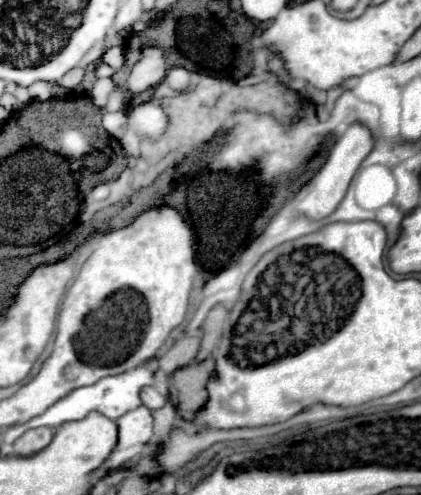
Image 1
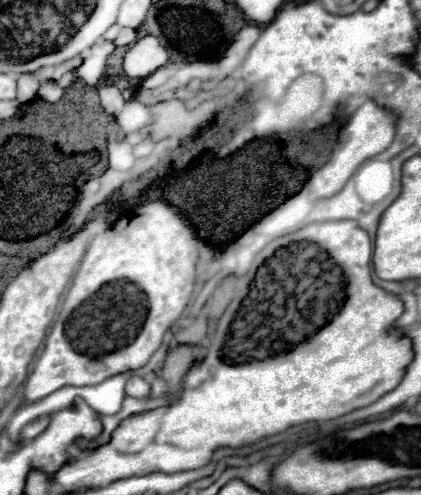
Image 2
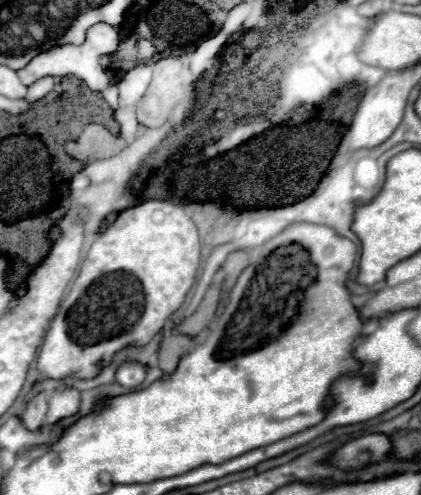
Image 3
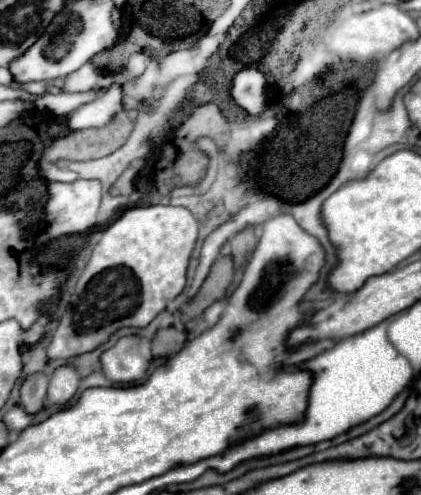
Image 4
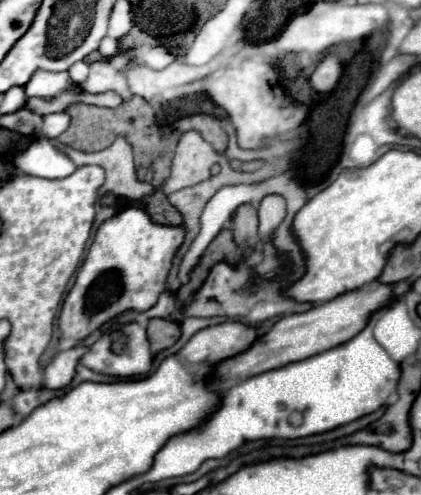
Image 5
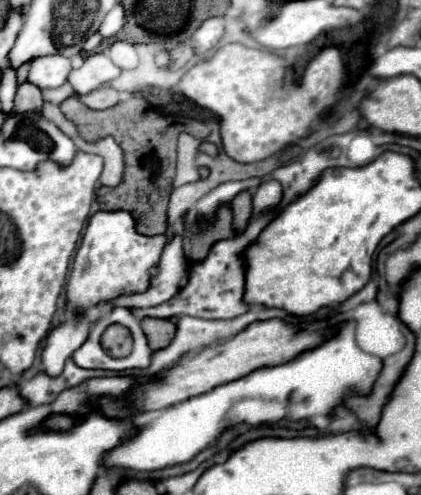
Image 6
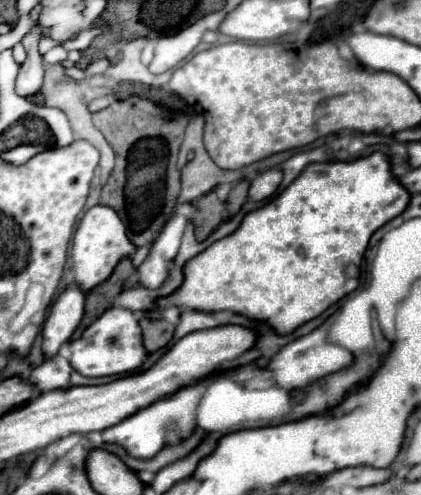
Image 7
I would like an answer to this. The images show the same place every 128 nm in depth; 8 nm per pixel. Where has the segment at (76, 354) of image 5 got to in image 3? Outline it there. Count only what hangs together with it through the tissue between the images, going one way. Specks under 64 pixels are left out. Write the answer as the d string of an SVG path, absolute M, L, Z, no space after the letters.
M76 388L56 390L56 392L52 392L52 396L48 400L46 422L52 426L60 418L76 414L78 412L78 406L80 406L80 392Z

